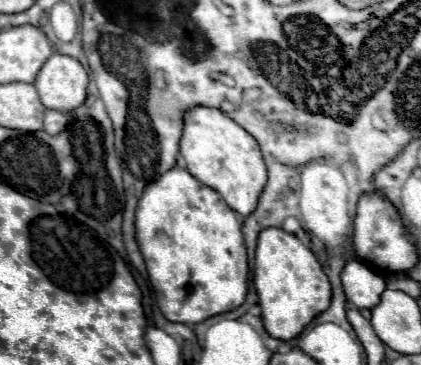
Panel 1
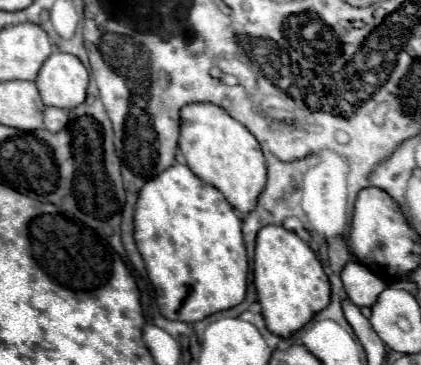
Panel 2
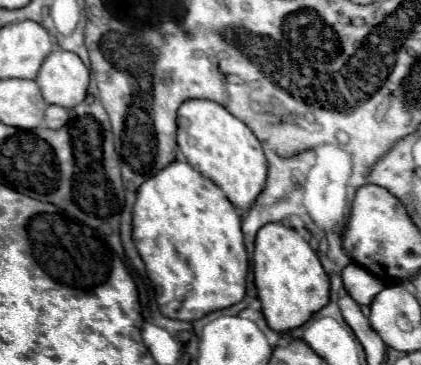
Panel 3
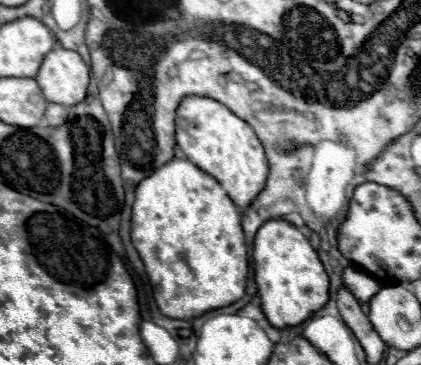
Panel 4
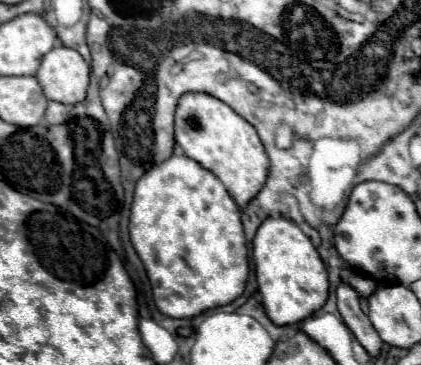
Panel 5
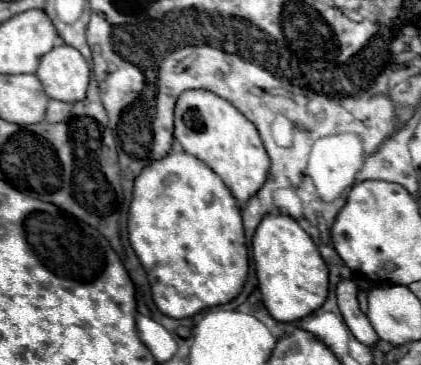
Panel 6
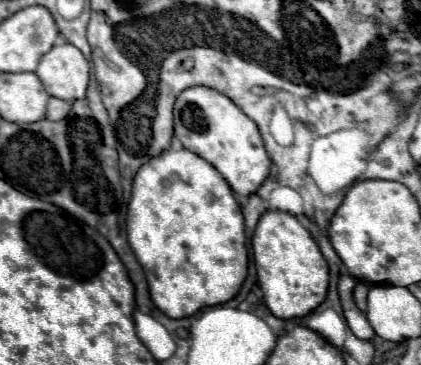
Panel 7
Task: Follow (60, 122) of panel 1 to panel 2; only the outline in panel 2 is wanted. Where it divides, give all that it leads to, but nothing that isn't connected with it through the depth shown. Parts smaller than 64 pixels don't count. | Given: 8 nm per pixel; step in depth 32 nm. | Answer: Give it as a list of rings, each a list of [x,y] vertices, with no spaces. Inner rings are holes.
[[[46,108],[44,112],[44,128],[48,132],[60,132],[68,124],[68,112],[60,108]]]

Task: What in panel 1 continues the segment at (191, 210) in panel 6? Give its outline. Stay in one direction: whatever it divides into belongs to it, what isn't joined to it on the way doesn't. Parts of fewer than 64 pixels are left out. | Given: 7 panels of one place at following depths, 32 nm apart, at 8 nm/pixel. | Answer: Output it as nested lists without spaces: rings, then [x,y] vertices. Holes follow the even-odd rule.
[[[174,166],[144,190],[136,208],[136,240],[156,292],[158,308],[170,322],[198,324],[244,304],[248,260],[236,212],[232,212],[212,188],[190,176],[188,170]]]

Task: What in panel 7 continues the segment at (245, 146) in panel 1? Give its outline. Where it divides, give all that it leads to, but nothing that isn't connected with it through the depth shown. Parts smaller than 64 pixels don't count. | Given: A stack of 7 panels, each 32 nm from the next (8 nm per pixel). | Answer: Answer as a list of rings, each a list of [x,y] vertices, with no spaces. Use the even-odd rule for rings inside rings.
[[[186,88],[176,98],[174,136],[182,142],[186,150],[198,154],[208,164],[212,164],[228,182],[232,192],[240,198],[252,196],[268,178],[270,158],[264,150],[258,126],[232,100],[212,88]]]

